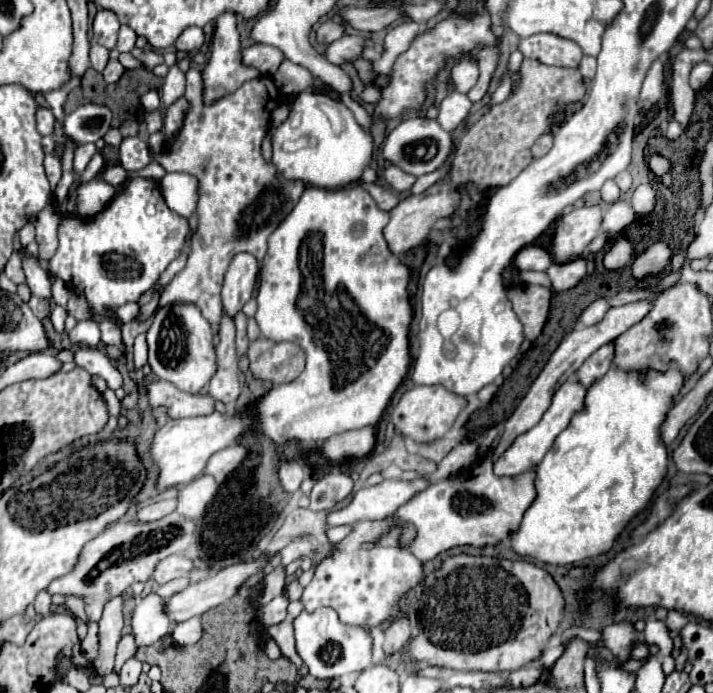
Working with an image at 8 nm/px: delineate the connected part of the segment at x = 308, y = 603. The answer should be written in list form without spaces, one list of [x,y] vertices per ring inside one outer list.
[[[359,521],[353,531],[335,545],[333,553],[325,557],[313,575],[313,581],[305,587],[301,603],[305,609],[331,607],[339,619],[349,625],[375,627],[389,619],[397,611],[397,601],[403,593],[415,587],[423,573],[423,563],[417,561],[405,547],[375,547],[363,549],[363,541],[375,541],[387,531],[387,521]]]

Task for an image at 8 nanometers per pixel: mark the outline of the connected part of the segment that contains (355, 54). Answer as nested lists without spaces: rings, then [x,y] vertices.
[[[345,35],[339,41],[333,41],[331,45],[327,45],[325,51],[325,59],[333,65],[341,65],[345,61],[353,61],[361,57],[361,49],[363,49],[363,35]]]

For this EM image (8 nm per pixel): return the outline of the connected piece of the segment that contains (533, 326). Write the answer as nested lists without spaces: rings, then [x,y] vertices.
[[[521,285],[509,289],[509,301],[513,303],[513,311],[517,313],[525,341],[533,343],[547,321],[549,315],[549,301],[551,301],[551,291],[541,285]]]

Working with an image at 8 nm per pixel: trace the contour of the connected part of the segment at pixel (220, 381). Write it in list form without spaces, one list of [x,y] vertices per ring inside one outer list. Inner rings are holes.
[[[221,319],[221,343],[217,345],[217,371],[209,383],[209,395],[221,403],[235,403],[241,393],[237,381],[237,353],[235,353],[235,325],[233,319]]]

